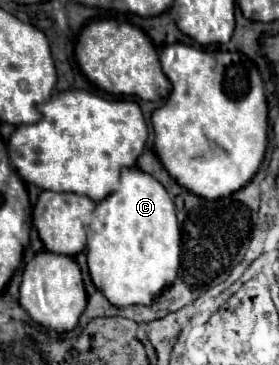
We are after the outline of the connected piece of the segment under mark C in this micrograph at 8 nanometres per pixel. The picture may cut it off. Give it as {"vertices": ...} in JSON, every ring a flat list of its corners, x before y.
{"vertices":[[124,168,116,192,96,204,94,220,88,232,88,244,83,251,87,254,87,265,94,286,100,288,112,304,150,304,162,290,172,284,180,266,180,225,174,202,164,186,140,168]]}

